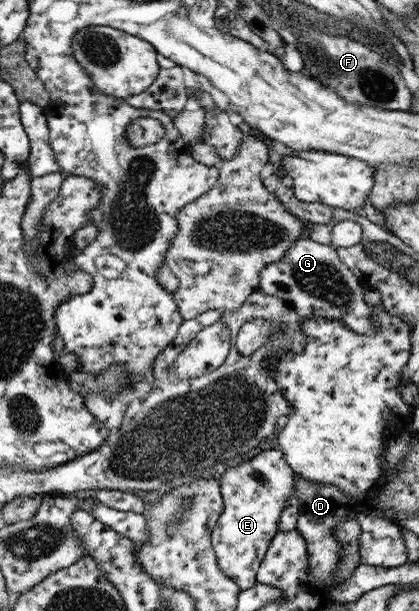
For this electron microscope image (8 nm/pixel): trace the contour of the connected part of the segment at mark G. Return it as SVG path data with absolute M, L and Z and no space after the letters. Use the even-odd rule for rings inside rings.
M307 236L289 248L277 263L265 266L260 273L259 290L279 296L300 317L330 318L346 324L355 334L372 334L374 308L364 299L364 288L343 264L333 246L319 244Z

